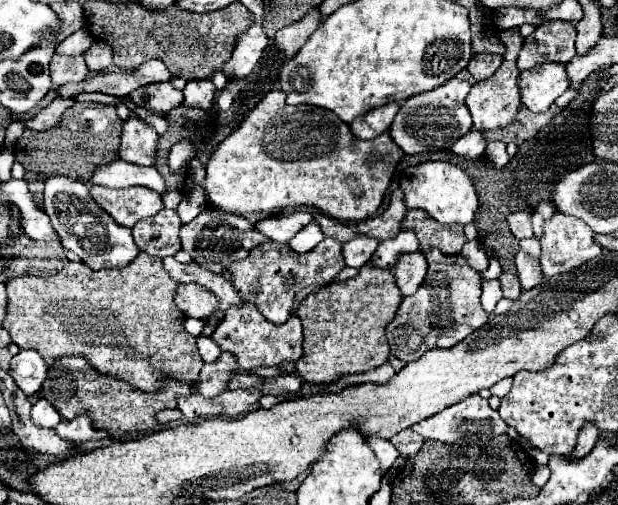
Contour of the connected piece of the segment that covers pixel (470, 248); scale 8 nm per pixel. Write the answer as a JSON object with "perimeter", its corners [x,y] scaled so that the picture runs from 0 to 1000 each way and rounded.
{"perimeter":[[[765,475],[765,479],[756,479],[752,487],[749,487],[749,495],[746,495],[746,503],[759,515],[759,527],[762,531],[769,531],[775,543],[782,543],[785,535],[788,535],[788,527],[791,527],[791,515],[788,515],[788,503],[785,503],[785,491],[772,479],[772,475]]]}

